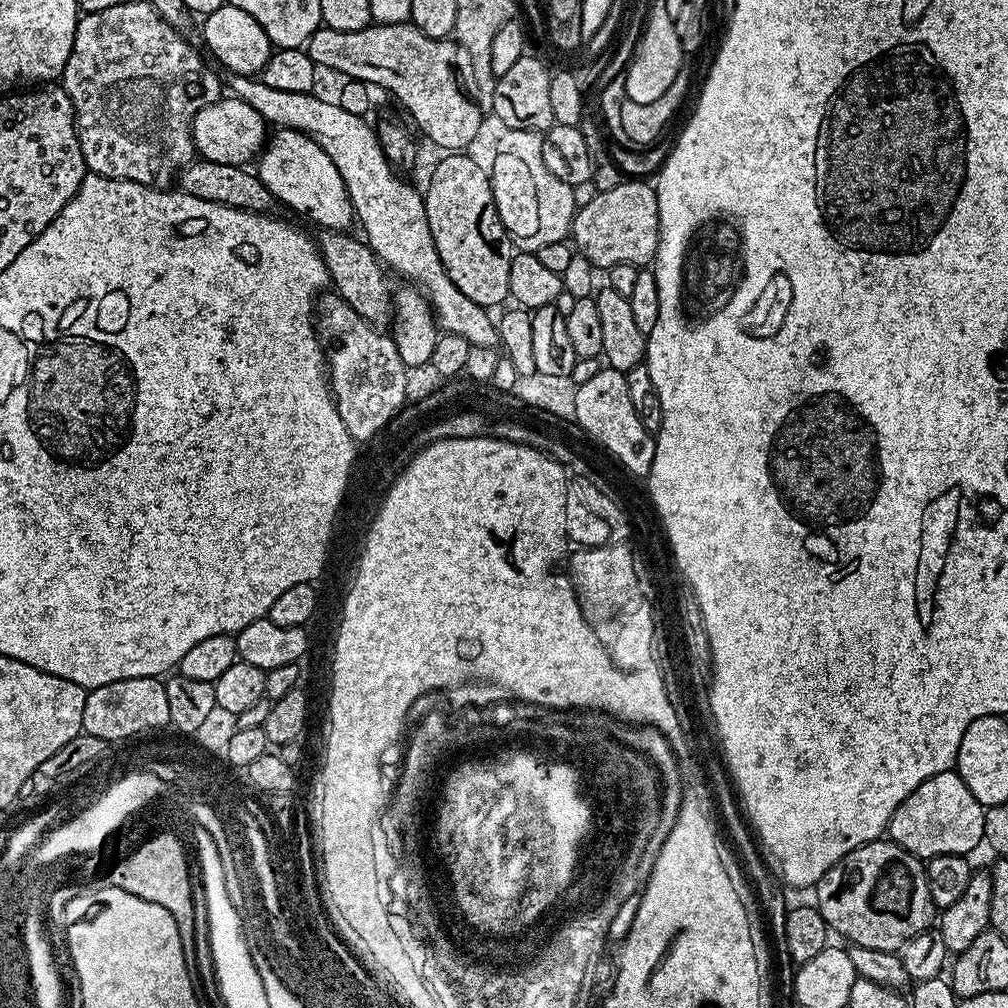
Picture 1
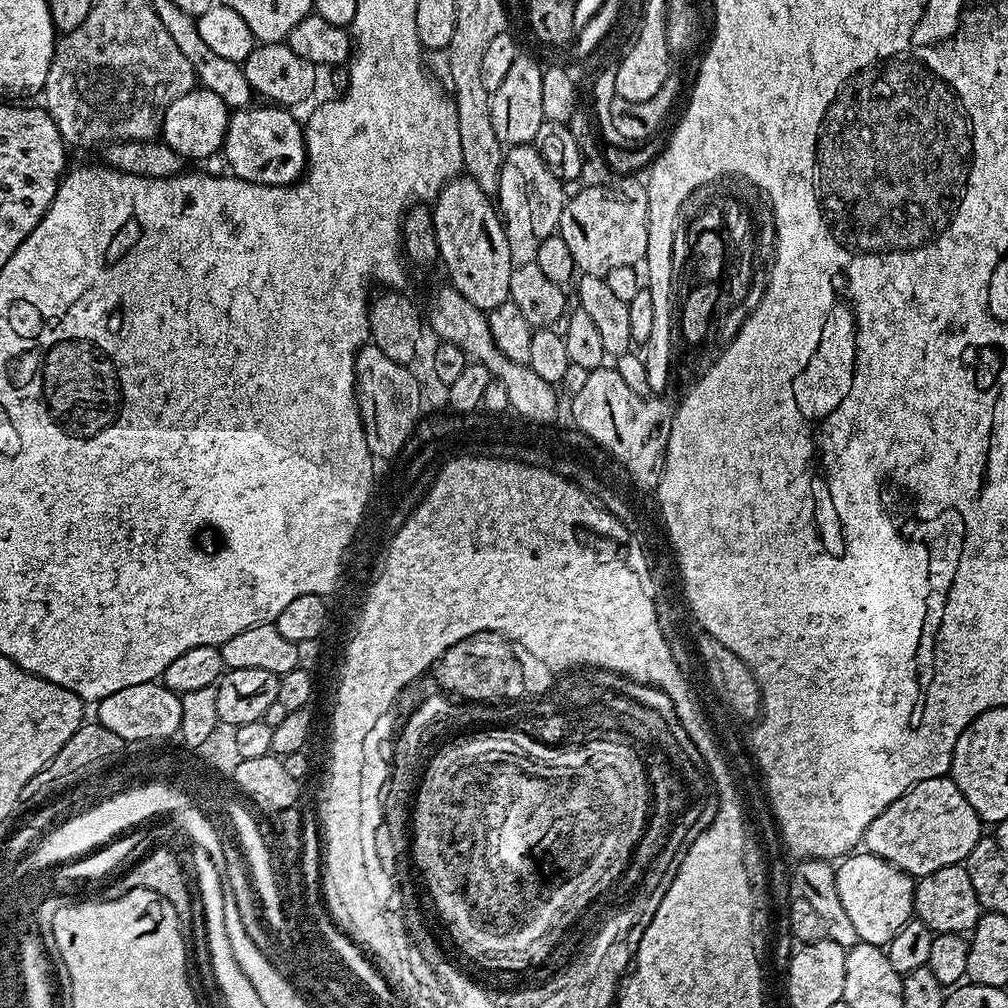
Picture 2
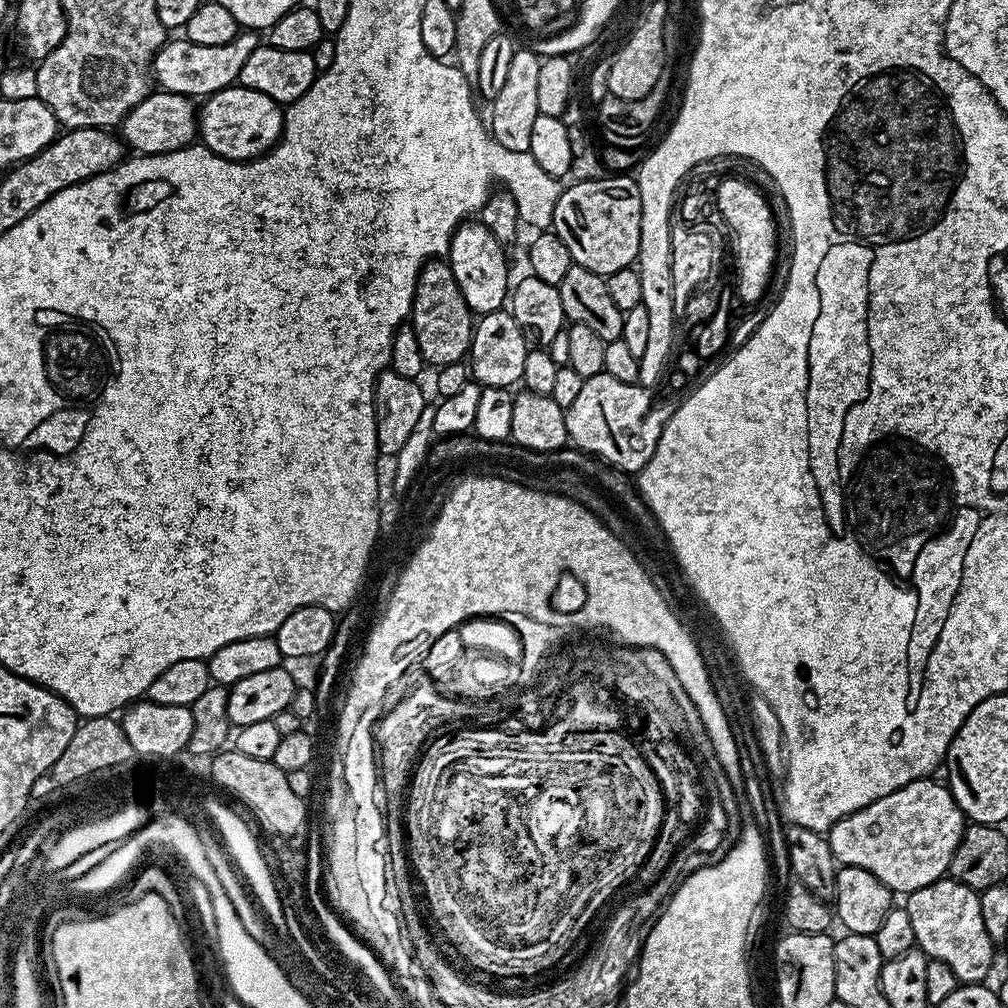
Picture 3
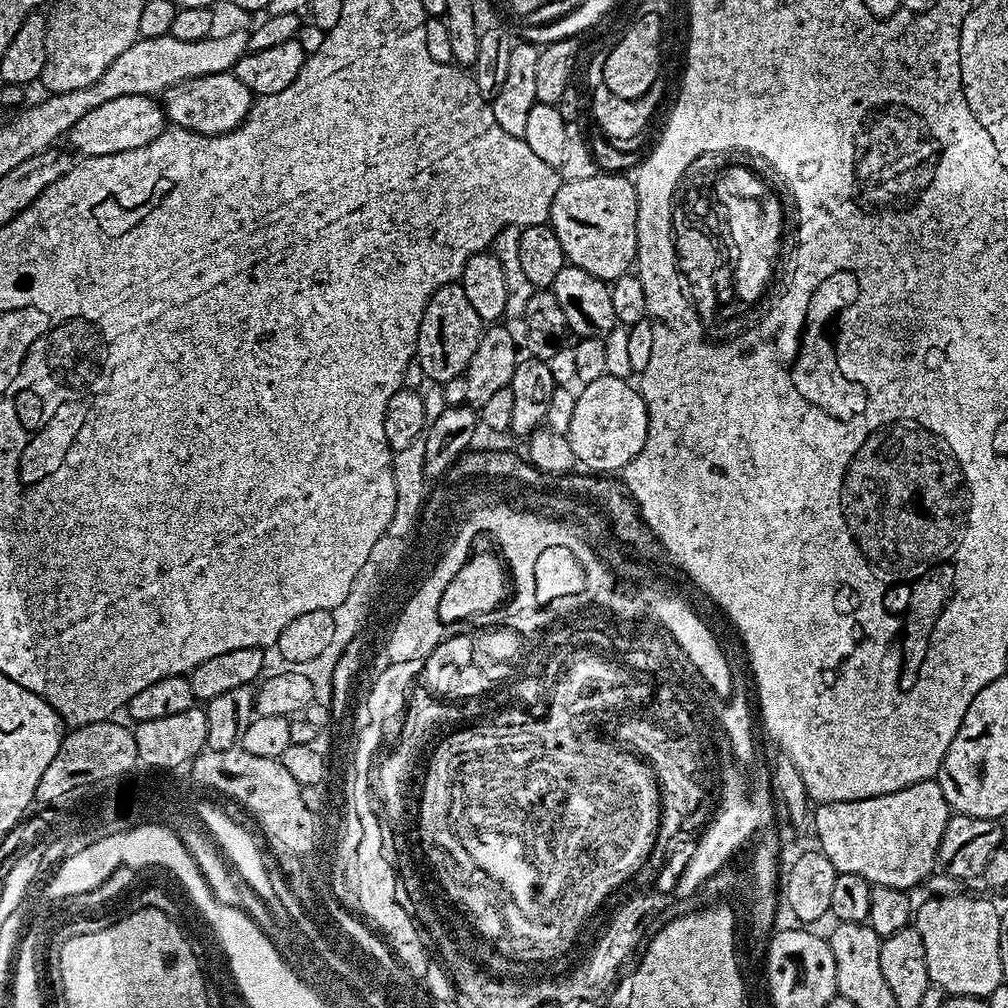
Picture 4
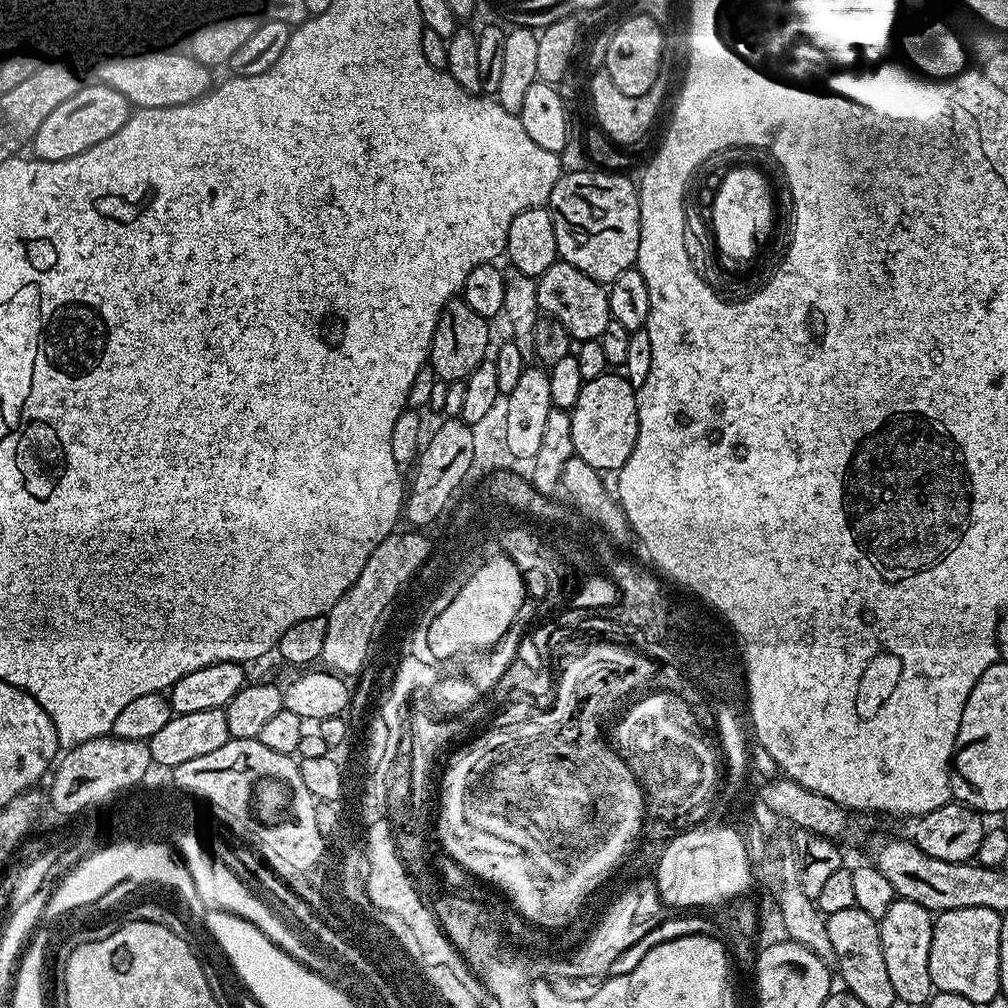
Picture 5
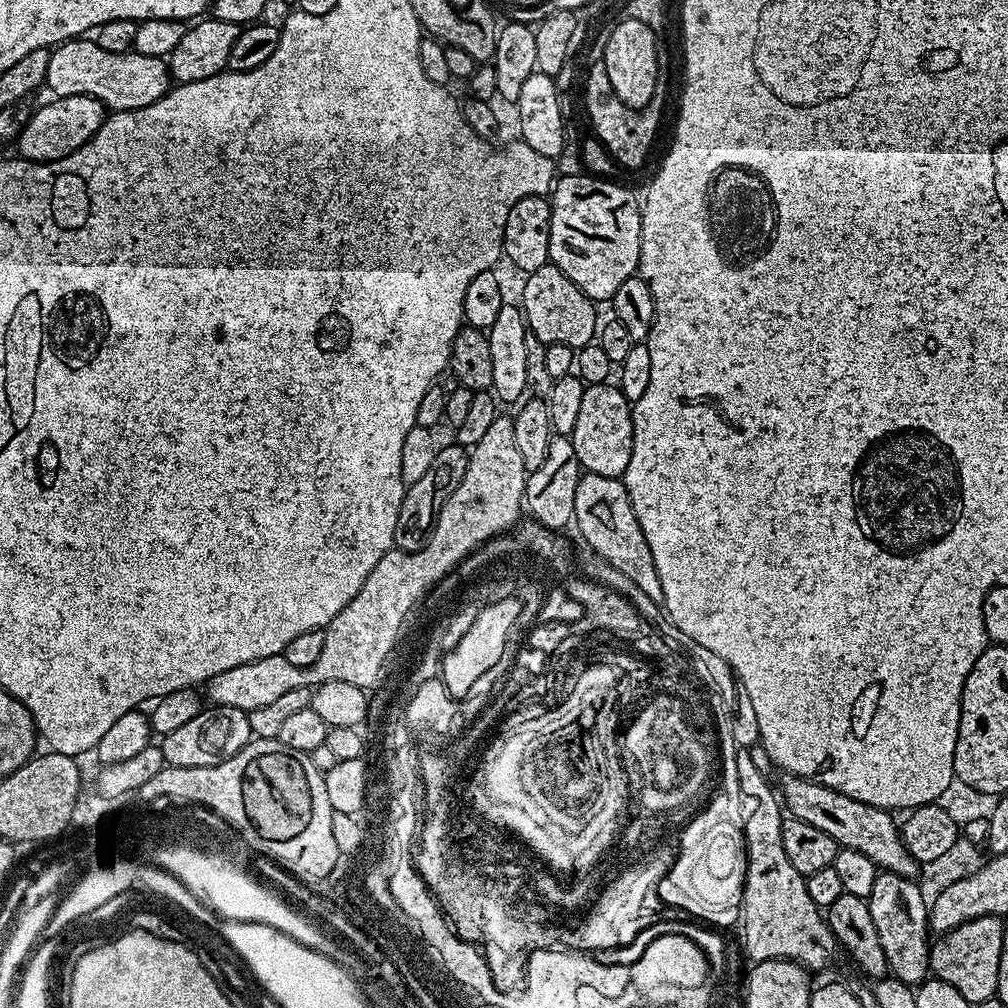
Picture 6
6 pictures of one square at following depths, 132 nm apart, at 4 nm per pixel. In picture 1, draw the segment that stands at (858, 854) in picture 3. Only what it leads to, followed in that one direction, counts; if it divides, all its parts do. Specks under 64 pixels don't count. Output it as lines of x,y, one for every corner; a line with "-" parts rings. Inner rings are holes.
949,770
942,774
934,774
934,778
926,778
926,782
922,782
922,786
918,786
918,790
914,790
914,794
910,794
906,798
906,802
902,802
902,806
898,806
898,810
894,810
888,823
886,836
898,846
902,846
902,850
914,854
919,860
925,862
942,854
968,856
976,847
984,844
985,811
984,805
978,802
978,798
974,798
974,794
970,794
970,786
966,786
966,782
962,782
962,778
957,772

